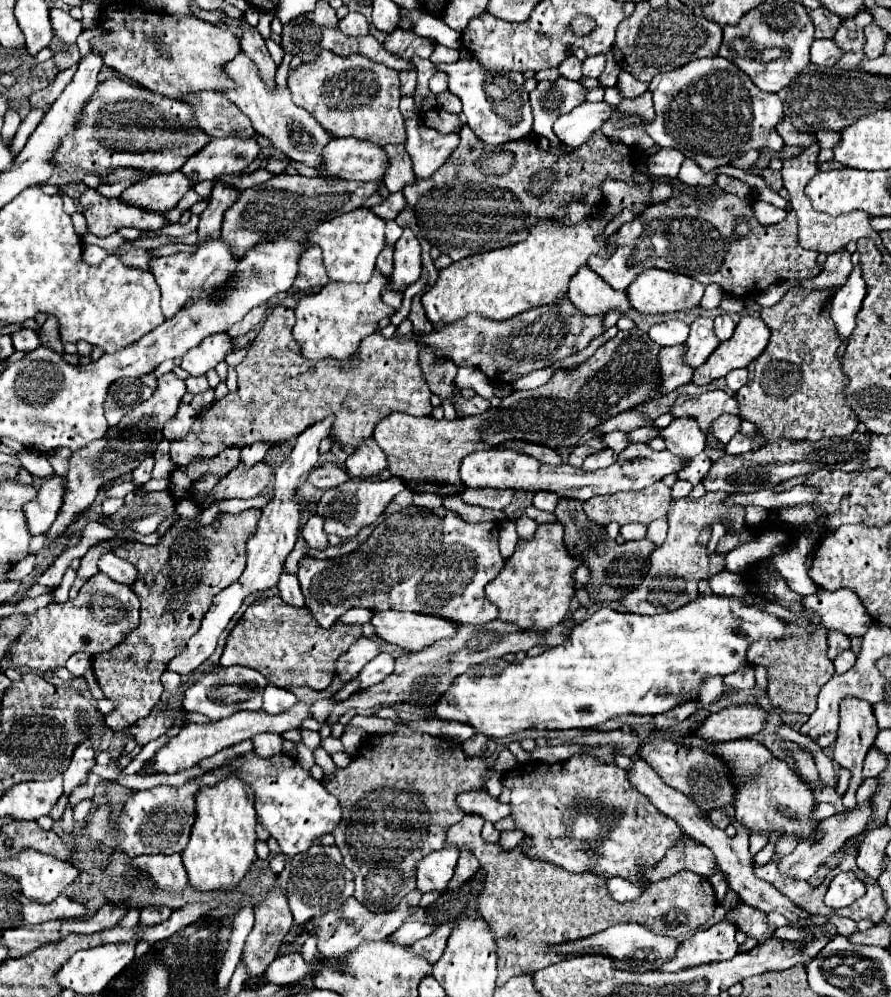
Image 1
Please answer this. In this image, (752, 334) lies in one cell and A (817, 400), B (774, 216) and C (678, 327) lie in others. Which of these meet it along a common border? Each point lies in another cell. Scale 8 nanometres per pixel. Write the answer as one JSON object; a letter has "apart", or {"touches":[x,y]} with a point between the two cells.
{"A":{"touches":[767,343]},"B":"apart","C":"apart"}

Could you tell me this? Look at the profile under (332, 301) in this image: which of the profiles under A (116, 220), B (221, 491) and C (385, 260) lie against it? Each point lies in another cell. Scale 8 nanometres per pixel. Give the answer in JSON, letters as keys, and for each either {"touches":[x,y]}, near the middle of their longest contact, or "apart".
{"A":"apart","B":"apart","C":{"touches":[381,273]}}

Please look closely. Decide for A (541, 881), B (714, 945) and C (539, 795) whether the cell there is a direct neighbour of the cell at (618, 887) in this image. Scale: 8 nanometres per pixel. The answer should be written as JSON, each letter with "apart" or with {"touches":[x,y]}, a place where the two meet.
{"A":{"touches":[619,901]},"B":"apart","C":{"touches":[626,879]}}

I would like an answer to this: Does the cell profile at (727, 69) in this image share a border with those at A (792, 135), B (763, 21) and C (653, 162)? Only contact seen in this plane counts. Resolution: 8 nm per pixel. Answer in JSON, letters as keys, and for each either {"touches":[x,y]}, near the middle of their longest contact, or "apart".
{"A":{"touches":[779,132]},"B":{"touches":[747,75]},"C":{"touches":[674,148]}}

